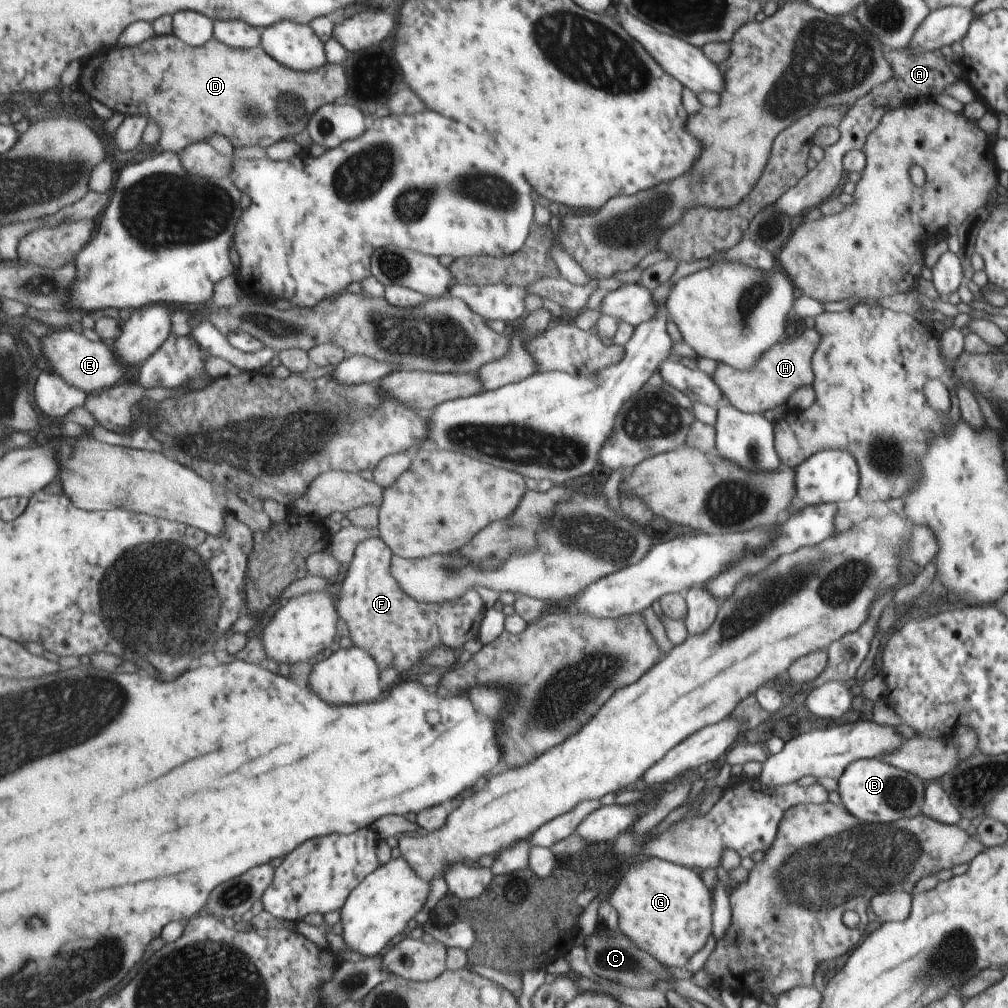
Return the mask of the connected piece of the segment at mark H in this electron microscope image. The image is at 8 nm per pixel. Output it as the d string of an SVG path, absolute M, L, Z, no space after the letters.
M806 328L791 340L783 340L780 344L773 345L761 358L757 358L757 364L749 370L737 370L718 363L713 372L713 382L723 392L728 404L739 412L762 414L765 410L783 406L791 393L800 387L811 386L811 356L819 344L819 339L815 328Z

